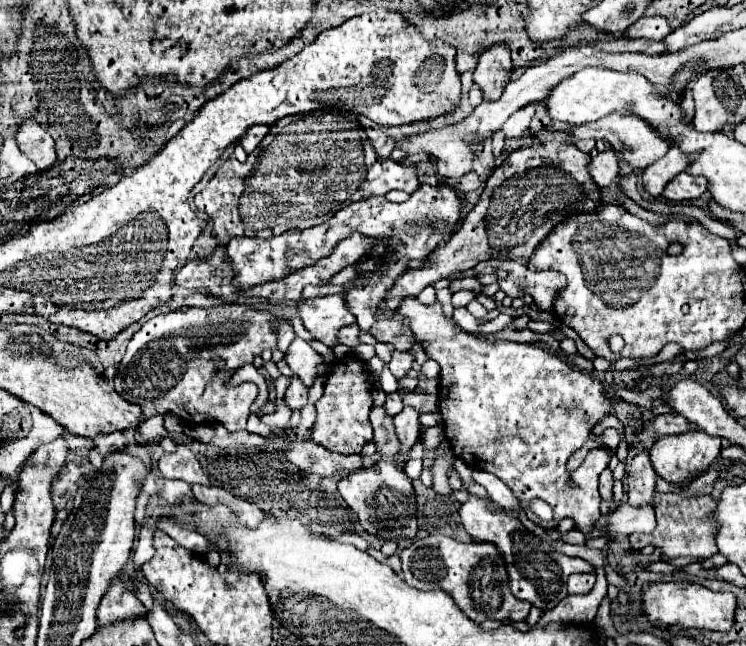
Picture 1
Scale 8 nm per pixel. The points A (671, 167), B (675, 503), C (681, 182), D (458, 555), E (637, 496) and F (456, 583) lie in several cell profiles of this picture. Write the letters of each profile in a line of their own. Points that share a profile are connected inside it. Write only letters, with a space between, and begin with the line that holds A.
A
B
C
D F
E

